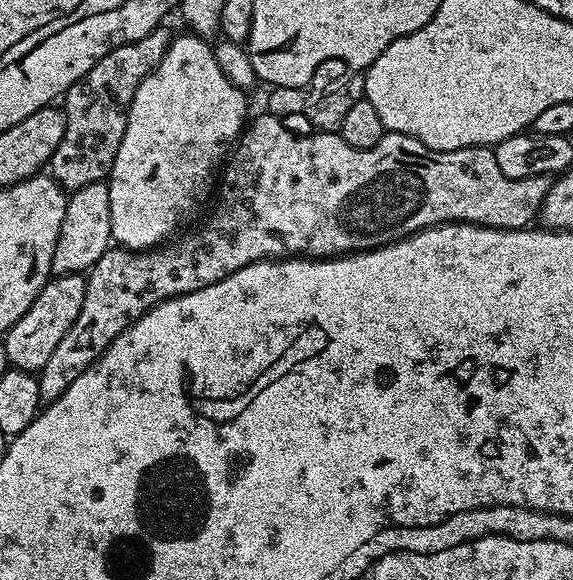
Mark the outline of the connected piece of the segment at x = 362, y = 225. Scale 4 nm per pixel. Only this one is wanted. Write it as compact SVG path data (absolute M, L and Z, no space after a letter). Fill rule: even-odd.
M261 114L249 121L242 129L242 135L238 137L225 161L224 167L220 172L220 183L216 188L216 199L213 201L214 209L210 212L210 217L203 222L202 228L195 232L190 232L187 236L179 235L169 242L145 250L135 250L133 248L124 248L121 246L112 246L104 255L96 261L85 273L86 289L84 290L84 306L80 306L80 314L76 314L76 322L72 322L72 327L53 352L52 358L42 367L41 372L37 373L39 384L39 394L43 401L49 402L60 398L84 370L88 370L93 364L102 357L107 346L119 336L125 328L131 328L139 318L145 314L149 308L154 308L160 302L171 300L173 296L183 296L192 290L200 290L204 286L212 286L224 278L228 278L236 270L244 266L254 264L258 260L272 260L275 258L338 258L343 254L351 252L367 252L370 248L383 248L386 244L394 240L403 240L404 237L410 236L413 232L419 232L425 228L434 228L438 224L479 224L482 228L503 228L512 230L513 228L525 228L535 223L536 217L541 213L542 203L548 194L552 183L549 176L533 176L532 178L508 178L507 175L500 171L500 166L494 157L493 147L472 147L452 150L451 152L441 152L440 150L429 149L424 142L404 134L387 131L386 135L376 142L376 146L371 148L357 148L348 146L344 138L338 132L324 132L321 130L311 131L311 136L293 136L285 128L283 121L277 116Z

